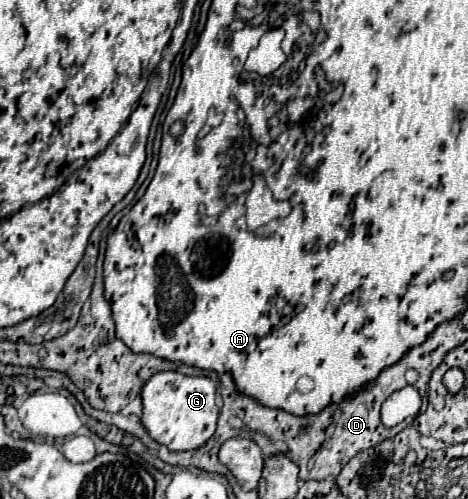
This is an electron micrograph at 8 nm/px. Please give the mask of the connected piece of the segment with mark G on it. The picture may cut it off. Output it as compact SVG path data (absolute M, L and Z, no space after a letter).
M157 372L141 388L143 402L141 424L153 440L165 444L169 450L183 452L201 448L215 432L219 406L217 406L219 380L207 376L185 376L179 372Z

